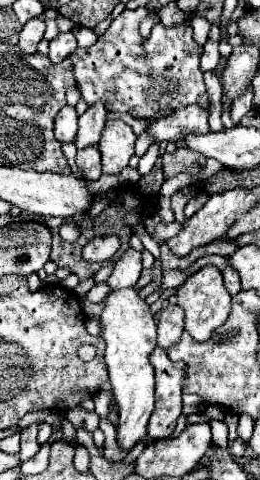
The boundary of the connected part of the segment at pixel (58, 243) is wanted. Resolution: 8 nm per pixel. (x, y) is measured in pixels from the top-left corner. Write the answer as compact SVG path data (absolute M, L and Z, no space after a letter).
M22 213L22 219L42 221L42 223L46 223L50 227L50 231L52 231L52 255L50 255L50 261L54 261L58 267L69 267L82 281L92 277L102 267L100 263L90 263L90 261L86 261L82 257L82 249L84 249L86 243L78 243L78 239L74 243L68 243L58 235L60 225L64 223L62 219L42 219L42 217L26 215L26 213Z

